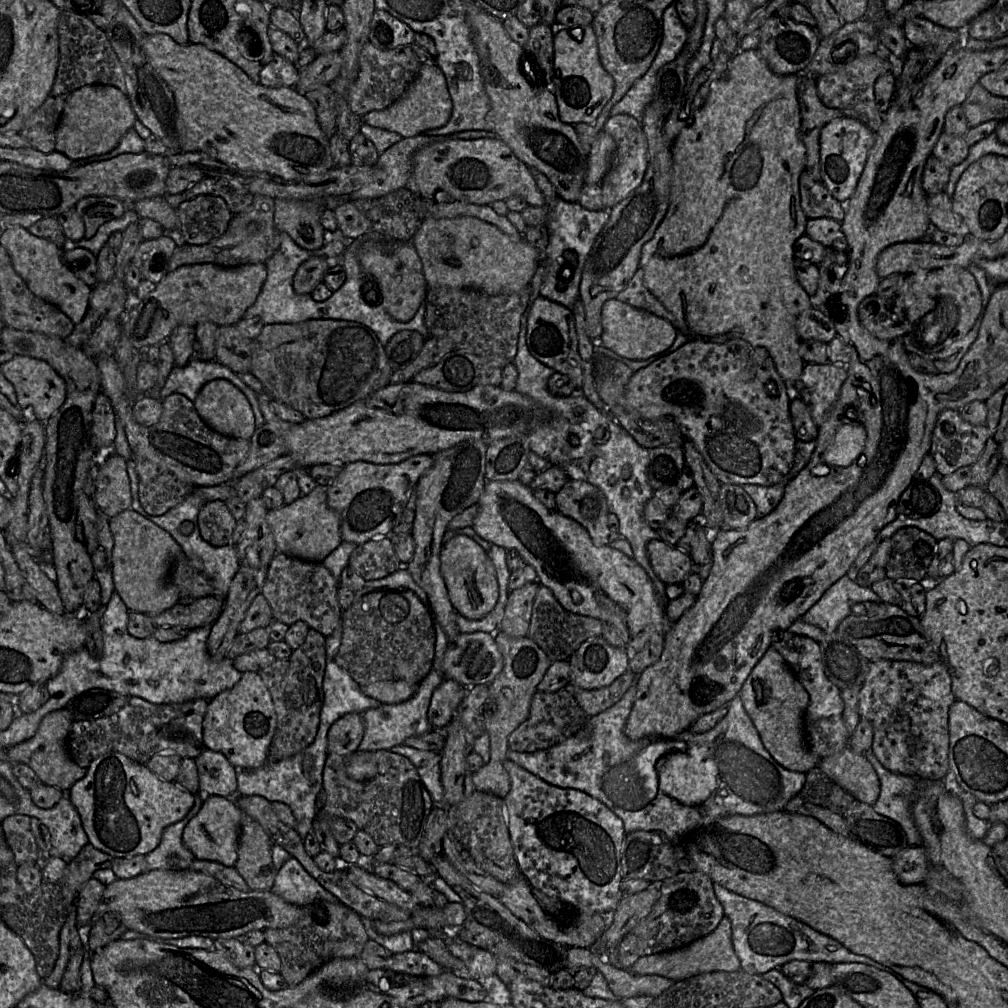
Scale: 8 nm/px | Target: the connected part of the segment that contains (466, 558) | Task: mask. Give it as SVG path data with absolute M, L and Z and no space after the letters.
M457 535L442 546L440 572L457 613L471 620L479 620L493 610L499 597L495 566L488 553L472 538Z

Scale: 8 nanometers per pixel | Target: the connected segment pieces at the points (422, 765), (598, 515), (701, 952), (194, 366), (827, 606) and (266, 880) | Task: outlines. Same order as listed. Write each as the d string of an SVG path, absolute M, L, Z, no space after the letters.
M403 744L394 746L389 750L406 757L411 761L433 802L440 806L444 806L447 814L448 806L444 802L444 790L441 783L441 752L419 750Z
M569 479L562 489L555 493L555 501L556 510L581 524L595 546L609 545L623 538L618 531L609 529L606 498L596 486L583 480Z
M724 916L717 928L710 934L675 950L657 954L643 955L629 968L638 975L657 975L675 982L682 981L699 974L716 971L738 971L740 960L736 956L732 943L732 926L729 918Z
M190 359L183 367L174 366L157 397L164 400L173 393L180 393L194 402L202 387L218 378L230 381L242 391L253 410L256 428L262 426L266 421L259 408L259 395L241 379L240 375L216 360Z
M845 574L799 619L819 627L825 633L831 633L851 614L851 607L859 602L883 601L871 587L859 586Z
M246 815L242 818L237 851L234 868L249 888L271 890L278 873L272 859L272 841L261 825Z

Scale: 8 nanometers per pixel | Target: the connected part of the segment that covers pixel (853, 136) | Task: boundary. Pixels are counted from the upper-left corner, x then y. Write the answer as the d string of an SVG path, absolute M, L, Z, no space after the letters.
M842 116L827 123L820 132L820 171L822 183L842 204L850 199L875 143L875 133L857 119Z

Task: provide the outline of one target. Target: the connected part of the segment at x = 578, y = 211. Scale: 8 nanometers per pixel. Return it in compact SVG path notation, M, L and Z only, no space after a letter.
M557 197L548 213L548 245L542 255L545 274L540 295L572 310L579 297L583 268L589 252L604 225L610 218L609 209L591 211L578 202L568 202Z

